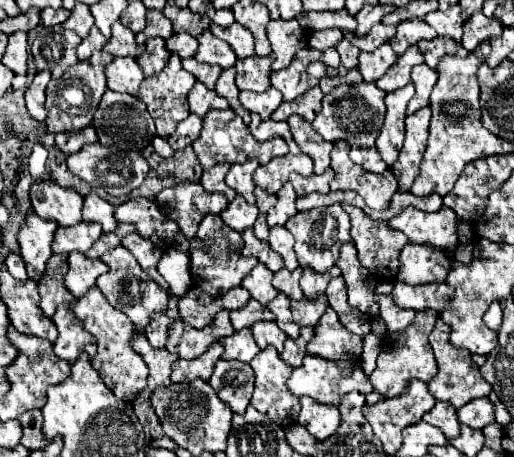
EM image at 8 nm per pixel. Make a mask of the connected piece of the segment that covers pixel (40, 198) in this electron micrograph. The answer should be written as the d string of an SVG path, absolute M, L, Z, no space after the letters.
M43 178L33 182L29 196L33 212L37 212L41 218L55 220L59 226L73 226L81 222L83 196L73 188L63 188L55 180Z

